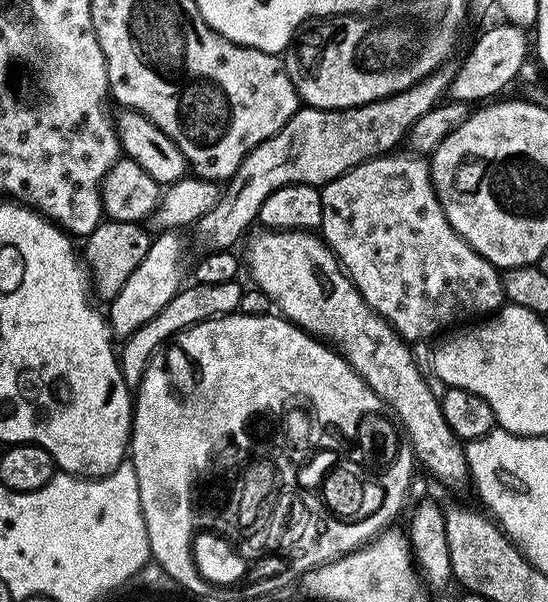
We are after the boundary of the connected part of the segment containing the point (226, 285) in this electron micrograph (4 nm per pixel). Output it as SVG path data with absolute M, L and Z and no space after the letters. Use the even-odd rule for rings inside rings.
M236 280L222 282L218 286L202 286L195 282L189 284L182 287L176 296L170 298L170 302L167 302L150 322L139 326L138 330L123 341L124 349L121 347L118 352L120 372L124 375L124 381L130 386L139 385L153 354L158 351L160 345L167 344L183 328L189 328L190 325L203 320L212 320L216 316L231 316L239 309L244 288Z

